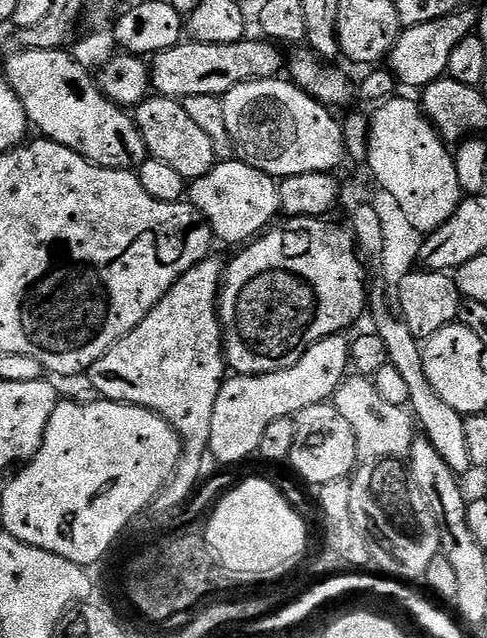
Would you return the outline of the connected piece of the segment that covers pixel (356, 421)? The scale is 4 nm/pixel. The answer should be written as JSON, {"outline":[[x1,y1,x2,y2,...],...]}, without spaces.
{"outline":[[346,377,331,402,354,429,357,457,362,463,376,462,382,458,401,460,408,455,415,437,415,419,406,407,387,404,370,379]]}

